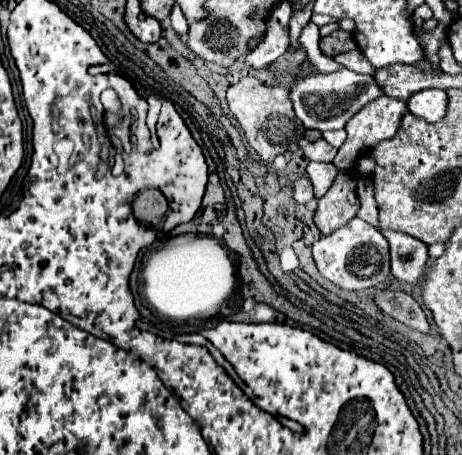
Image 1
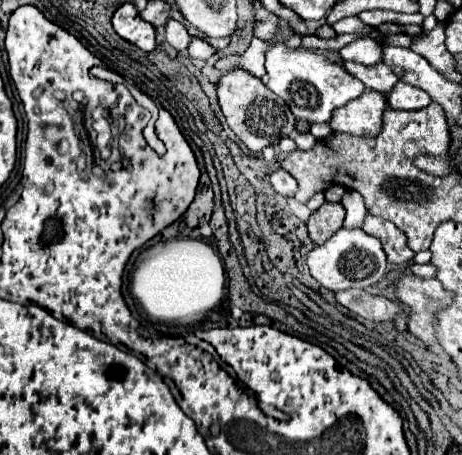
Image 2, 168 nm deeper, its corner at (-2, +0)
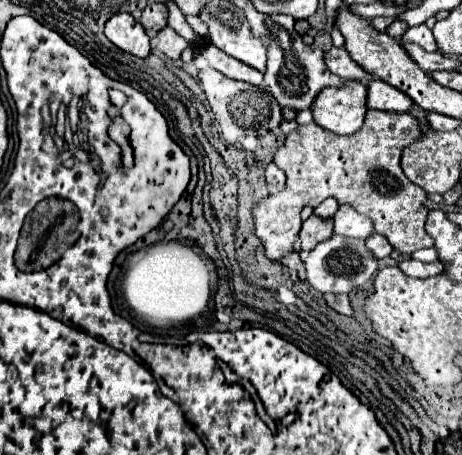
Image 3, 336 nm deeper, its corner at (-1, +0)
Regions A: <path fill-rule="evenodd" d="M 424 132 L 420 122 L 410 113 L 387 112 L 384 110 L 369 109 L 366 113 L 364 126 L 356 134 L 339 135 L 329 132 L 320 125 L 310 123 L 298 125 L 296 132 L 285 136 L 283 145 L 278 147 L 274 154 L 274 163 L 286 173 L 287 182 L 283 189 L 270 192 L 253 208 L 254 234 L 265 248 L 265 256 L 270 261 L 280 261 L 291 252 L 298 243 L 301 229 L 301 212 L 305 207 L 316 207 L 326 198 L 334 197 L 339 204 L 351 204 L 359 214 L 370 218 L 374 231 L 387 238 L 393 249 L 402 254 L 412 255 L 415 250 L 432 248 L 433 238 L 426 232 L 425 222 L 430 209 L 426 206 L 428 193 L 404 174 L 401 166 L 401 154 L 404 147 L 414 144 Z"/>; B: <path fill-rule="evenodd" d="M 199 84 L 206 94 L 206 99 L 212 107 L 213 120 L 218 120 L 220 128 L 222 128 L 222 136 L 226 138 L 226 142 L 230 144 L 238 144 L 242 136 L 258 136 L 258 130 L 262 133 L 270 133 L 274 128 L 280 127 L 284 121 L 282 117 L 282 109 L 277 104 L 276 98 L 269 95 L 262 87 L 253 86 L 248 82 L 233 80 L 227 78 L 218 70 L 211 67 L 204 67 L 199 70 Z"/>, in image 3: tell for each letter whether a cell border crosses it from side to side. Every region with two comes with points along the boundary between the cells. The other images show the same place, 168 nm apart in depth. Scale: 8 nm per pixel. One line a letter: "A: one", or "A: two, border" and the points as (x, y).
A: one
B: one

